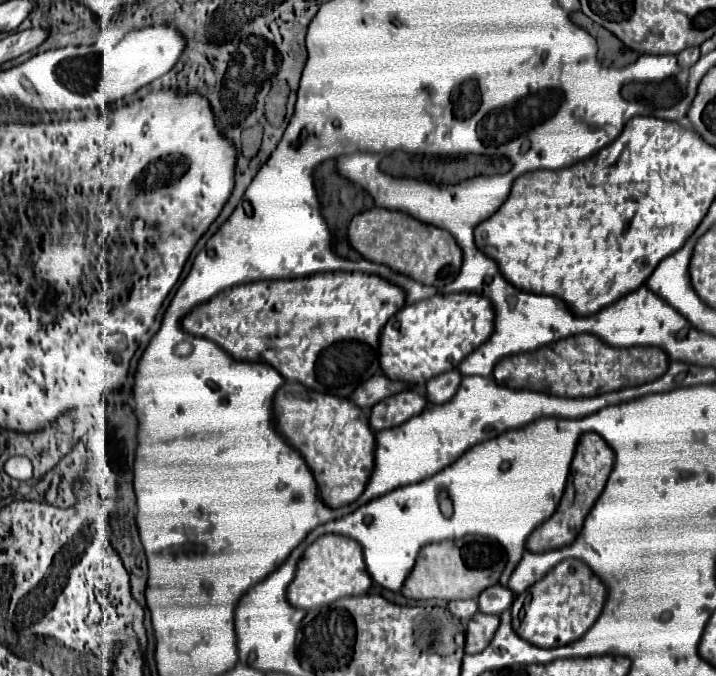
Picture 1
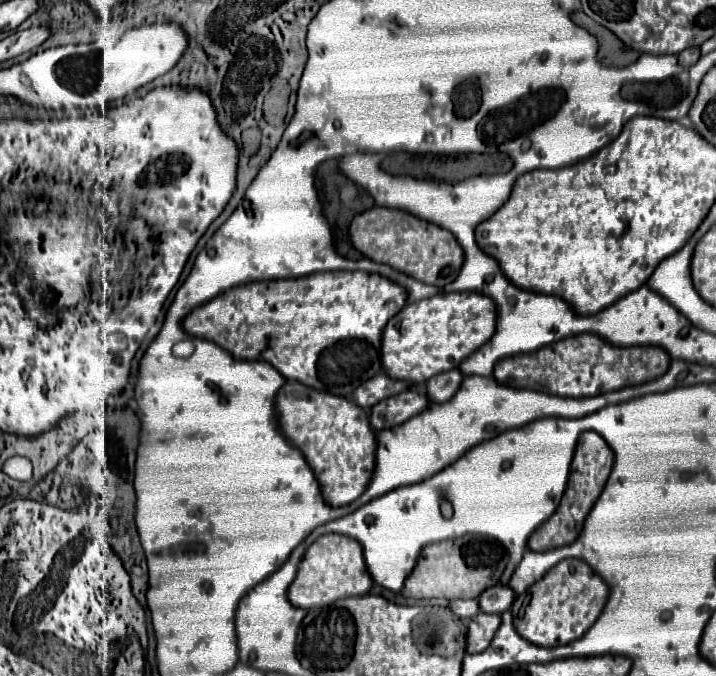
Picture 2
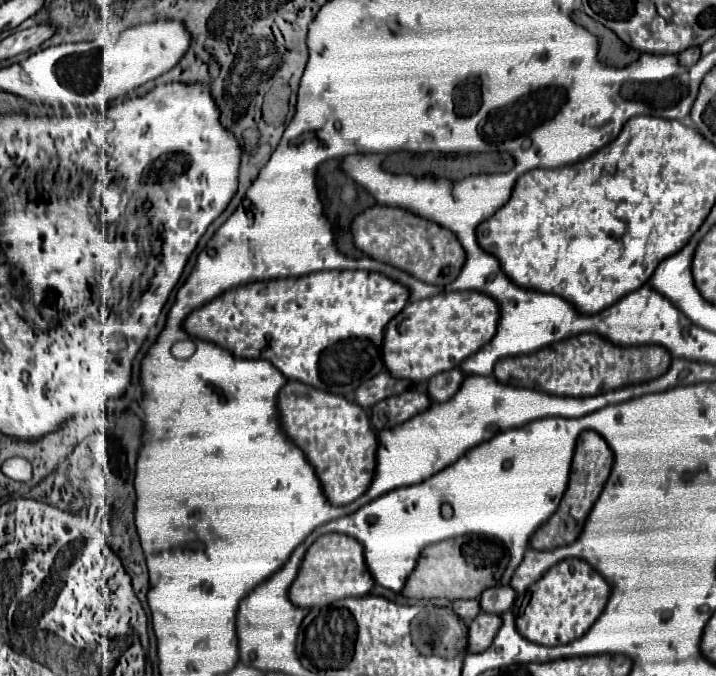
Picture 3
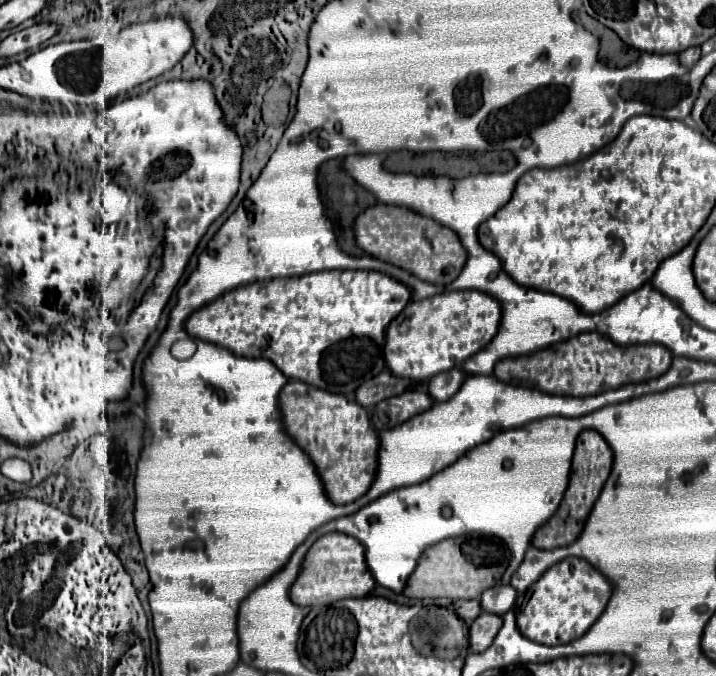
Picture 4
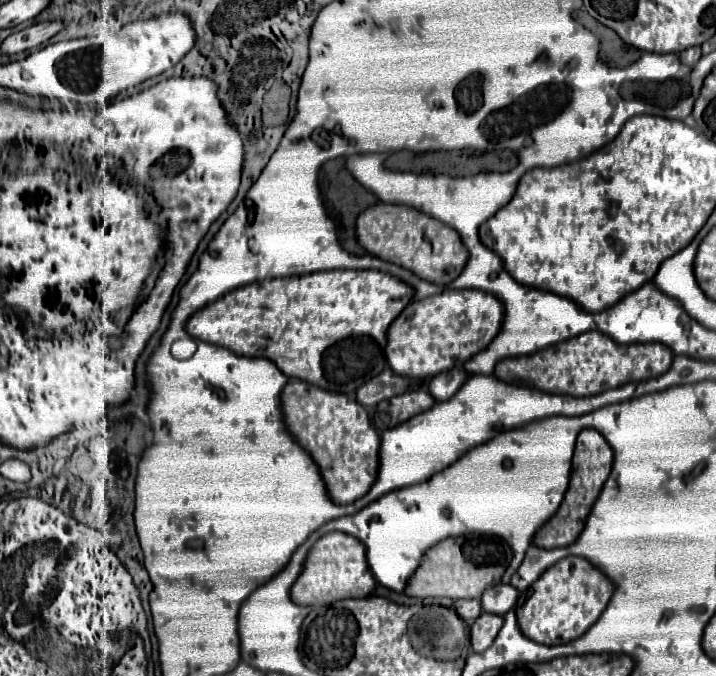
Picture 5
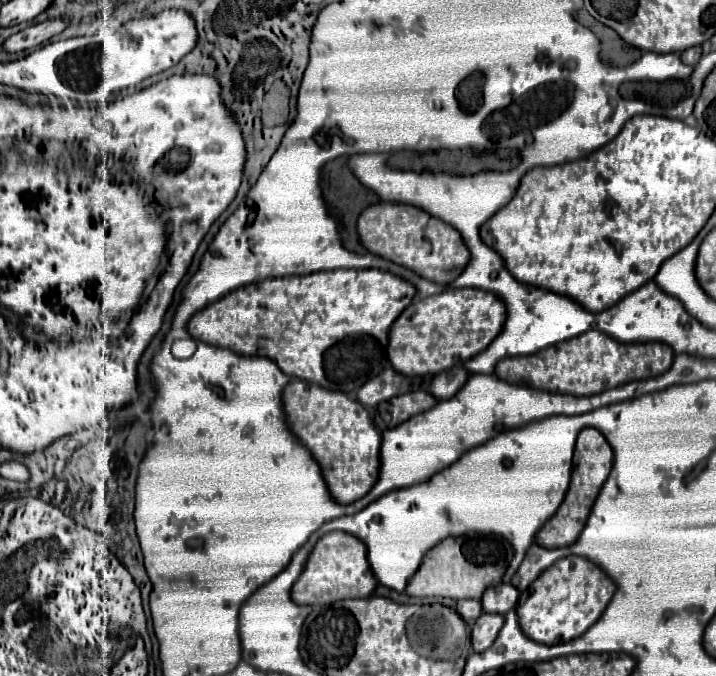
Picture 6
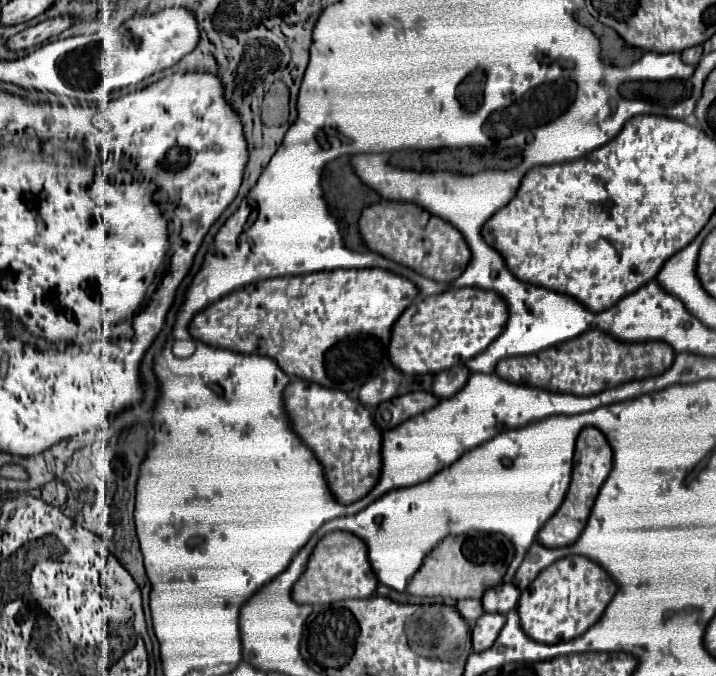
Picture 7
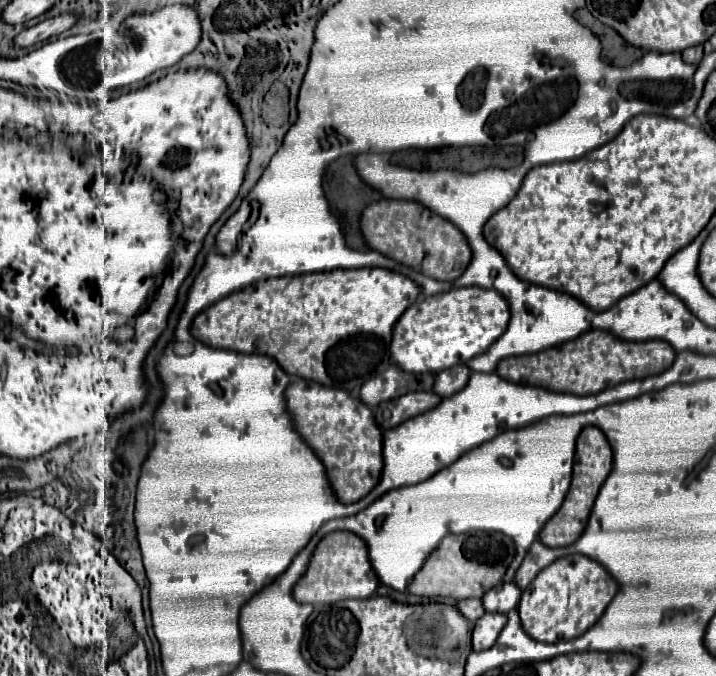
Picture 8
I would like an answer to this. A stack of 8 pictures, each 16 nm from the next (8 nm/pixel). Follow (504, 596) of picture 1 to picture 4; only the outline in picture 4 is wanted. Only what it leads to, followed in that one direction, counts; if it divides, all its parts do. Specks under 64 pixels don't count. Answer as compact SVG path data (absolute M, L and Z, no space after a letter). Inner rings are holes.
M498 584L498 586L492 586L492 588L484 590L484 594L480 598L480 606L482 606L484 612L502 616L504 612L508 612L508 610L514 608L516 596L518 596L518 592L512 586Z

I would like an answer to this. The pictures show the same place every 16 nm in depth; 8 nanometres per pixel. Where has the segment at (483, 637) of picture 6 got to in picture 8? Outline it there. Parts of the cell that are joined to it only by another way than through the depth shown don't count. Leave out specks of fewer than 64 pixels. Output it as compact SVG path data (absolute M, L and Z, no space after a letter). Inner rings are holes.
M484 614L476 622L474 632L472 632L472 646L474 646L476 652L486 650L496 642L498 634L504 628L504 620L506 620L504 614Z

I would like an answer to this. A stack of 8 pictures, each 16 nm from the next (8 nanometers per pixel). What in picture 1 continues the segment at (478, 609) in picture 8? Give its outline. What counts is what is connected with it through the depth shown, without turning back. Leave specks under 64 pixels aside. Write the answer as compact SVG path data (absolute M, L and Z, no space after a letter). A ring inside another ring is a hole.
M452 600L452 602L448 602L448 610L460 622L468 622L478 612L478 604L476 604L476 600Z

